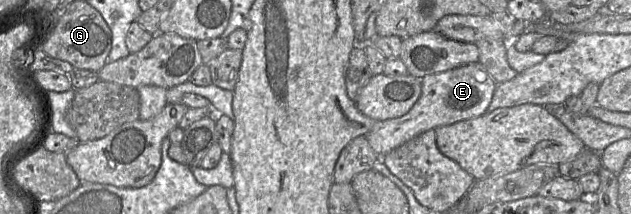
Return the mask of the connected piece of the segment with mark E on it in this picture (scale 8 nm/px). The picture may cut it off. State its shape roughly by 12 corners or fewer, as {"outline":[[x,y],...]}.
{"outline":[[478,61],[421,78],[407,114],[364,135],[381,158],[426,131],[486,113]]}

